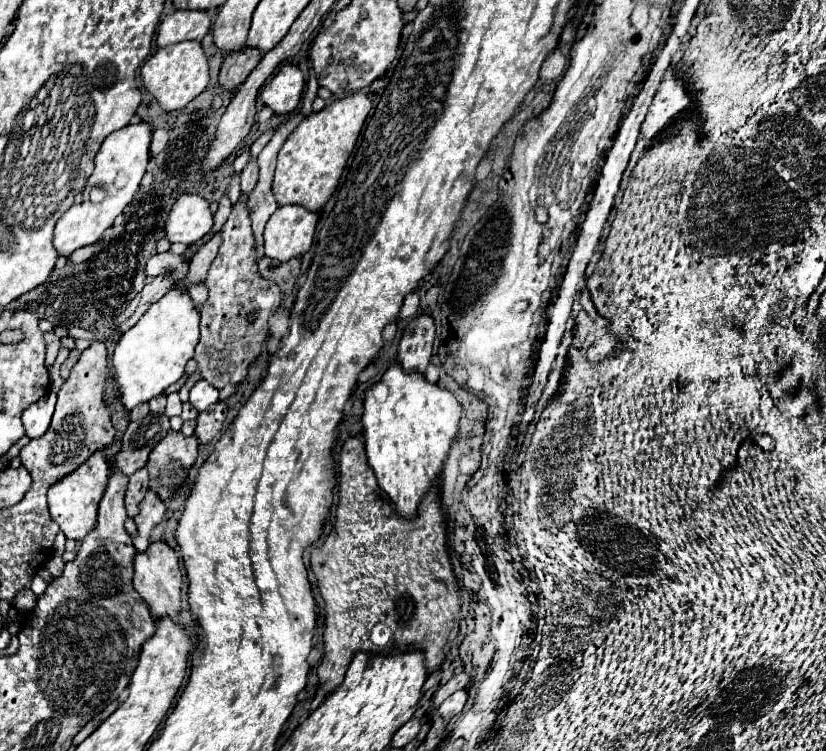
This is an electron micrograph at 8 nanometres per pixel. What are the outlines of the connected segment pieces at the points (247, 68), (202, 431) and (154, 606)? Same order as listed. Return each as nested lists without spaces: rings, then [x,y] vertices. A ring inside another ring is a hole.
[[[244,48],[242,52],[230,54],[224,58],[222,62],[222,70],[218,76],[218,84],[224,90],[236,90],[252,72],[252,68],[256,68],[256,64],[262,60],[262,52],[256,48]]]
[[[216,402],[216,404],[212,404],[212,408],[208,408],[202,414],[198,414],[198,418],[196,418],[196,422],[198,422],[196,438],[202,444],[210,442],[216,434],[220,434],[224,418],[226,418],[226,412],[228,412],[228,406],[224,402]]]
[[[156,542],[156,544],[150,544],[144,554],[136,554],[136,558],[134,558],[134,588],[146,602],[154,620],[158,620],[160,616],[178,620],[180,586],[182,586],[182,572],[178,566],[178,554],[168,544]]]

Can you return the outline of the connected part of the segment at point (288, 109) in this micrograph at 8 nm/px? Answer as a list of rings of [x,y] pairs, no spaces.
[[[284,64],[280,72],[264,86],[262,102],[270,106],[276,114],[292,114],[304,92],[304,74],[294,64]]]

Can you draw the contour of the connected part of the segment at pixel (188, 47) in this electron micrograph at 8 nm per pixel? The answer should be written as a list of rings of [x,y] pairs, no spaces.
[[[180,42],[174,46],[160,48],[140,70],[144,88],[158,100],[164,112],[186,108],[206,86],[208,86],[208,60],[198,42]]]

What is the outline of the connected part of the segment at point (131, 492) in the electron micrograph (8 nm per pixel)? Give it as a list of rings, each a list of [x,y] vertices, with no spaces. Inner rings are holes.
[[[140,468],[138,472],[134,472],[130,476],[130,484],[126,490],[126,510],[128,510],[130,518],[134,518],[138,514],[138,504],[142,502],[146,490],[148,490],[148,472],[146,472],[146,468]]]

